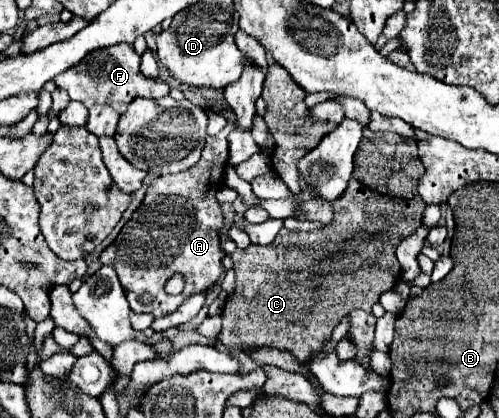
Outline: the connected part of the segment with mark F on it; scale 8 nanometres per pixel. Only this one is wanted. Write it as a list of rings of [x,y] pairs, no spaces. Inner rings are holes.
[[[126,44],[110,46],[106,50],[94,50],[94,54],[88,54],[78,66],[74,66],[74,70],[66,70],[58,74],[54,80],[58,88],[64,88],[68,92],[70,100],[78,100],[86,108],[92,108],[96,104],[108,104],[118,114],[122,114],[128,108],[128,104],[138,96],[160,98],[170,92],[170,86],[164,80],[146,78],[140,72],[140,56],[132,46]]]

